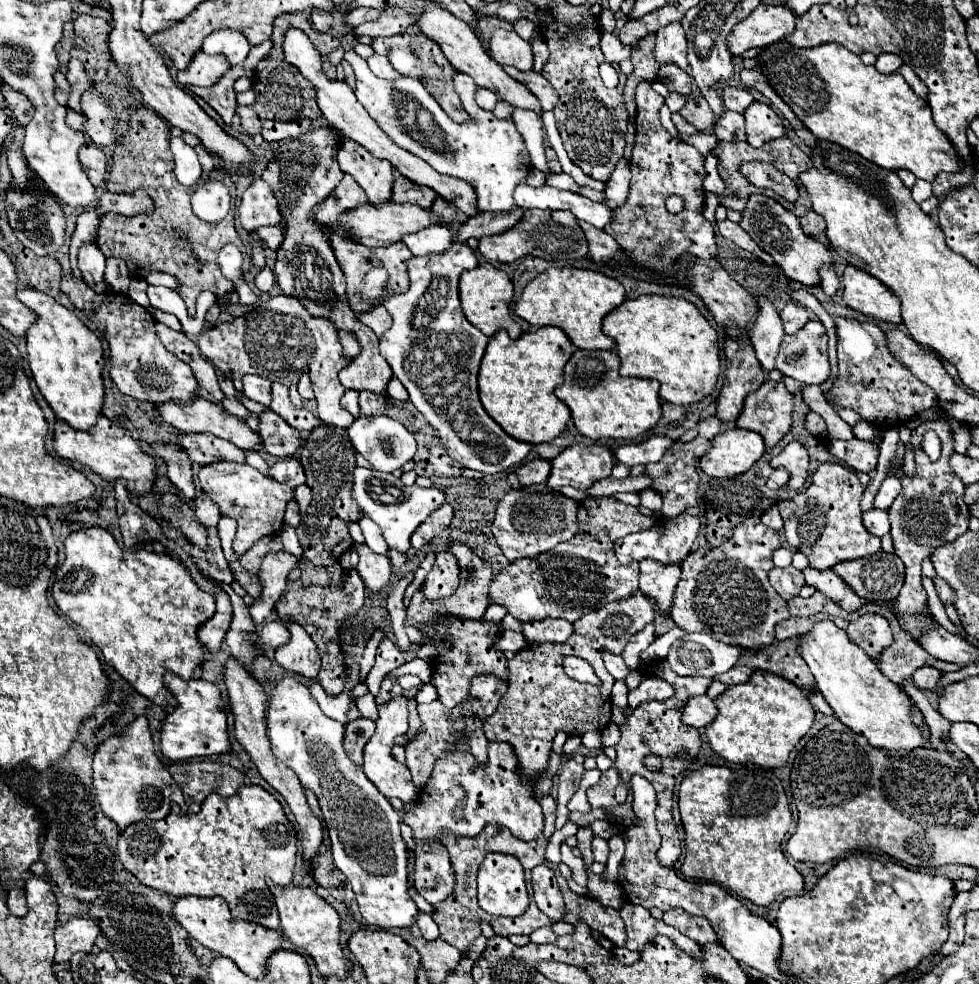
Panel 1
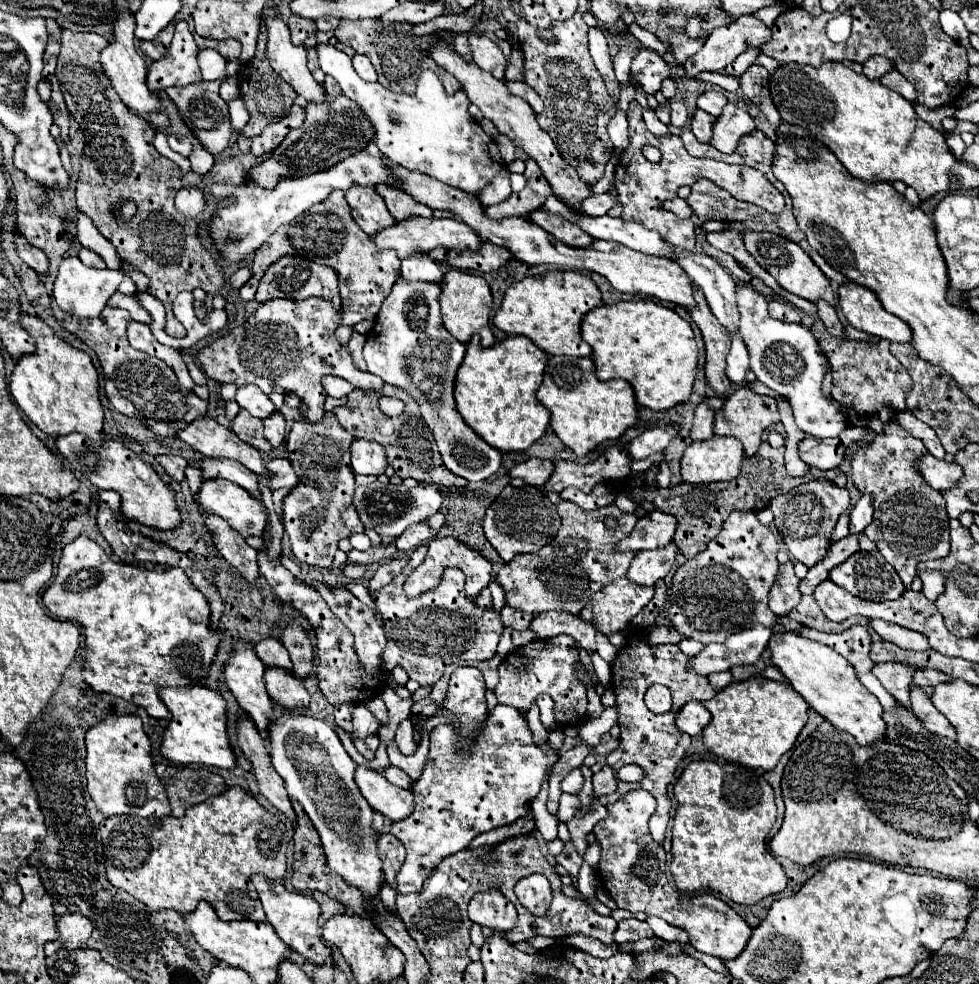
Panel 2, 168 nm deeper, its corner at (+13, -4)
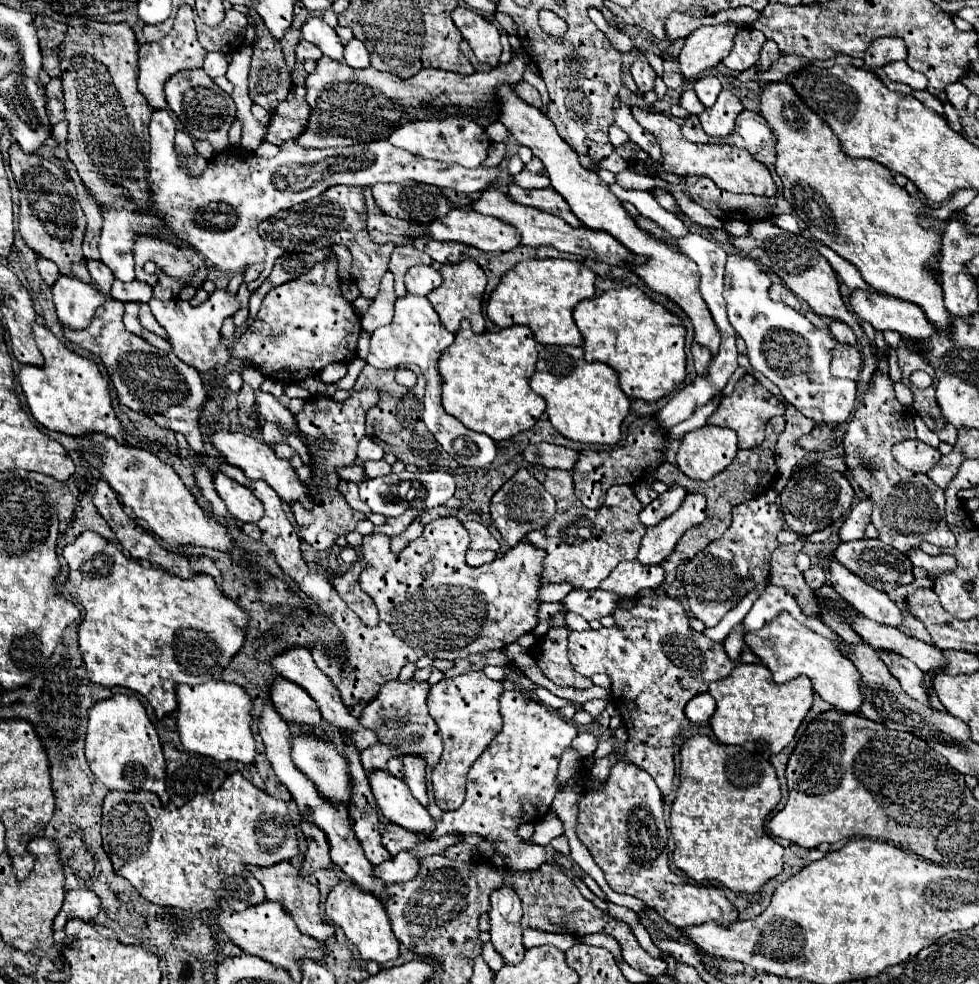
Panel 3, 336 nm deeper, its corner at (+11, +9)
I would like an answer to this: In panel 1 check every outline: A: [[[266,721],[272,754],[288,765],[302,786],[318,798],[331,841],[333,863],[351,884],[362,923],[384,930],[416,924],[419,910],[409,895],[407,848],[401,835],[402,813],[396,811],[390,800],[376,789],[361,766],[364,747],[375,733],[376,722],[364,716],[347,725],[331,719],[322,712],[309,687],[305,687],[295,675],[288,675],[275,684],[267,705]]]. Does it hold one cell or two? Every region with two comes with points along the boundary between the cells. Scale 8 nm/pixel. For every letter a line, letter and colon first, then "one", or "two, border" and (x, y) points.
A: two, border (345, 724), (343, 748), (349, 757), (360, 766)

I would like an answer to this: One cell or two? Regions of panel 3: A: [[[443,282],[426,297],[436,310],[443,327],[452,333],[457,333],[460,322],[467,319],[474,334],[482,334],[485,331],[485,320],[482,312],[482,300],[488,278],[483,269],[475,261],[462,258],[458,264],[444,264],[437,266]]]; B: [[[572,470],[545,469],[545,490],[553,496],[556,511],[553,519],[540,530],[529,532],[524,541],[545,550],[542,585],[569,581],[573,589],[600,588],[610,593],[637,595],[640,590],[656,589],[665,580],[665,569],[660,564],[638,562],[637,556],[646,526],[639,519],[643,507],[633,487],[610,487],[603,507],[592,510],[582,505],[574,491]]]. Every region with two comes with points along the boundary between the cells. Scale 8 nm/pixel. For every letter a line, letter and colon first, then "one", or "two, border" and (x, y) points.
A: one
B: two, border (635, 560), (623, 560), (600, 583), (600, 586)

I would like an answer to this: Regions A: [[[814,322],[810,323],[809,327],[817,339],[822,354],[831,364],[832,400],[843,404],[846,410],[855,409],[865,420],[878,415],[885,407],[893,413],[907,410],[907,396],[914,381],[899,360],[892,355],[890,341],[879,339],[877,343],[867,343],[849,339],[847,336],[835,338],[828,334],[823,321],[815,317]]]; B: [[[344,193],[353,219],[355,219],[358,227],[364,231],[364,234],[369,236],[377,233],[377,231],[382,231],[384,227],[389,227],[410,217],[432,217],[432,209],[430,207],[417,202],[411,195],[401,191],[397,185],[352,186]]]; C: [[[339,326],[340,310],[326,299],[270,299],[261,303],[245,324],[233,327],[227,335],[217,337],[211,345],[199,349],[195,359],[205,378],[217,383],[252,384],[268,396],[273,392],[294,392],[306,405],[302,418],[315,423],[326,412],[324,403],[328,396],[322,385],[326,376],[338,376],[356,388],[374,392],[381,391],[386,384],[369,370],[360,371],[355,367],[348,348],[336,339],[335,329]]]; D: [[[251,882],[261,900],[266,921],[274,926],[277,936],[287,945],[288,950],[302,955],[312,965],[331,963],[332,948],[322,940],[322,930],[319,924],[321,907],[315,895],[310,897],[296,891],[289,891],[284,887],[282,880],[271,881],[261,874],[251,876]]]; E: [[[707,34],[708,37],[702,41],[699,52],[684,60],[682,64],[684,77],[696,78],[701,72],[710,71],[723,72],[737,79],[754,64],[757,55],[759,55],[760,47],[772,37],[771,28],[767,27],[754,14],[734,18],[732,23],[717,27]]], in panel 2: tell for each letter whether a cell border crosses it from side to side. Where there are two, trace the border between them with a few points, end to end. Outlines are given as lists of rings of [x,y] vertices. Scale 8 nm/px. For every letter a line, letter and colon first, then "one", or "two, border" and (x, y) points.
A: one
B: two, border (376, 186), (376, 192), (396, 221)
C: one
D: one
E: two, border (759, 48), (744, 50), (723, 72)

